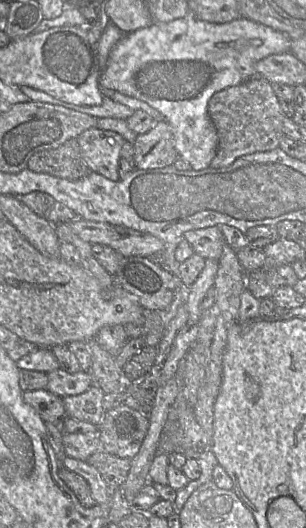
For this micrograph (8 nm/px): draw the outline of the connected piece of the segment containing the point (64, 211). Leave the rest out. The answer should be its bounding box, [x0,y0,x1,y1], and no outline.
[16,191,81,225]

